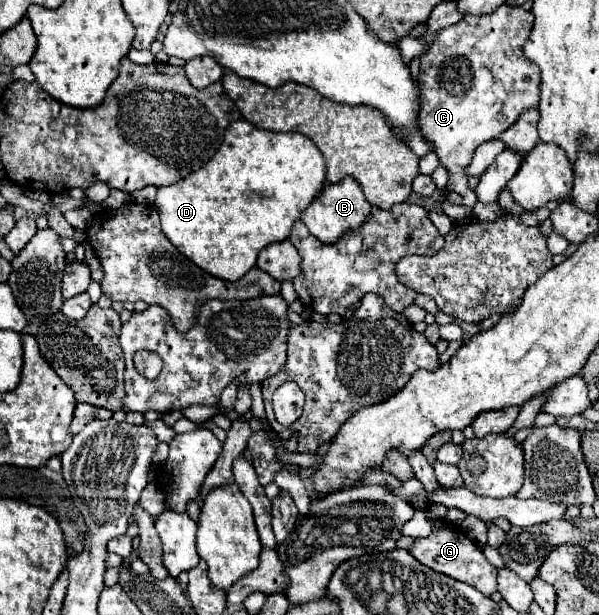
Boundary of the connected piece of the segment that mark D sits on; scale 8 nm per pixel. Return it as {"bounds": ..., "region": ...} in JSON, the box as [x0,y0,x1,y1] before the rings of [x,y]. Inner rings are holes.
{"bounds":[154,119,324,281],"region":[[[238,119],[226,129],[222,147],[218,149],[214,159],[210,159],[204,167],[200,167],[180,183],[158,187],[154,207],[160,215],[164,235],[174,247],[178,247],[180,253],[184,253],[198,267],[206,269],[210,275],[234,281],[256,265],[256,257],[262,247],[288,239],[294,221],[300,219],[302,211],[324,187],[324,175],[324,157],[310,137],[298,131],[266,131],[252,127],[252,123],[248,123],[246,119]]]}

